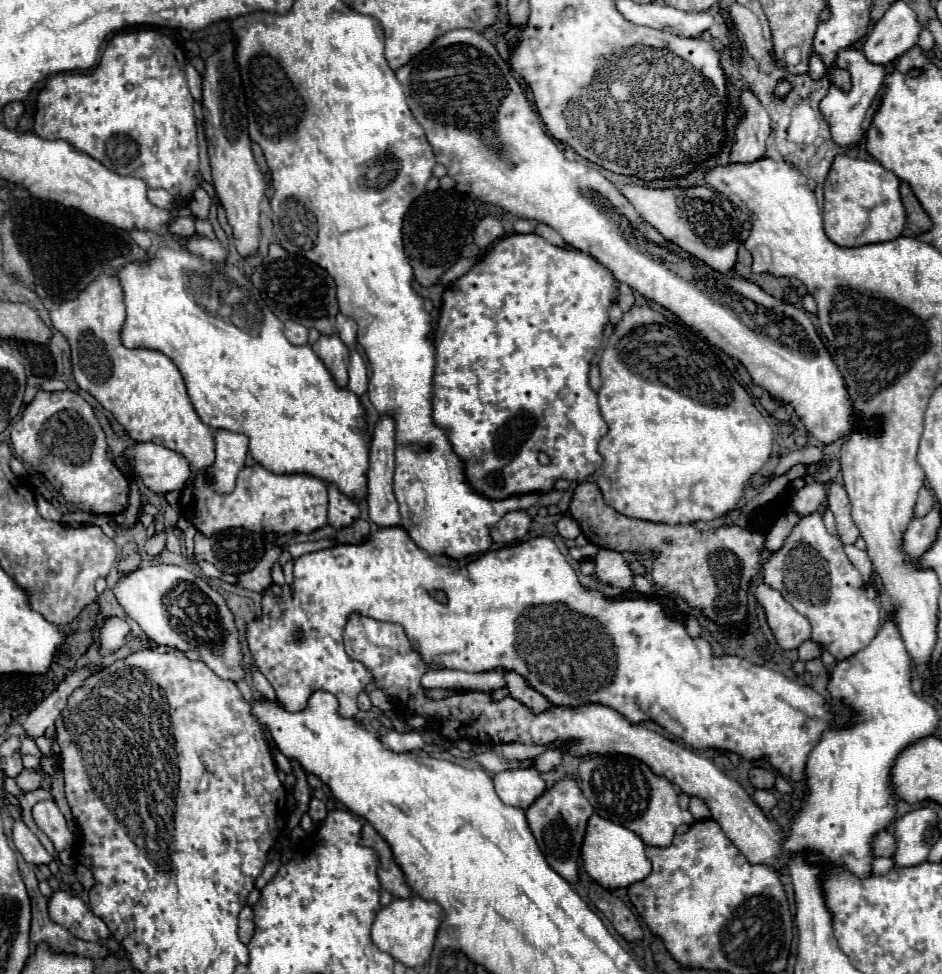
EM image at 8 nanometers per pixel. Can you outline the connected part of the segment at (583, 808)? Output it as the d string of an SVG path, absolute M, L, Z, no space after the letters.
M573 780L557 782L539 800L535 800L535 804L531 804L531 808L527 810L527 820L529 820L531 832L541 848L541 852L545 854L547 864L555 872L559 872L559 876L563 876L569 884L575 884L579 880L577 862L581 856L581 844L583 844L587 820L591 814L593 814L593 808L591 808L589 800L583 796L577 782L573 782Z

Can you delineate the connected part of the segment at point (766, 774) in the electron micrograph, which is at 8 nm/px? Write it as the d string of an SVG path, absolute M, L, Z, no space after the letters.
M753 766L753 768L749 770L749 780L753 782L755 788L759 788L759 790L769 790L769 788L773 788L775 772L769 770L769 768L763 768L763 766Z

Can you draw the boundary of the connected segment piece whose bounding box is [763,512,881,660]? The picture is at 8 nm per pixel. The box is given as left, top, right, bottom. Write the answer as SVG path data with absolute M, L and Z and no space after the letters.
M819 512L799 520L785 546L763 564L763 576L767 586L779 590L797 612L807 616L813 628L811 640L837 660L853 656L875 638L881 624L879 604L867 598L859 570L845 556L841 542L827 532Z

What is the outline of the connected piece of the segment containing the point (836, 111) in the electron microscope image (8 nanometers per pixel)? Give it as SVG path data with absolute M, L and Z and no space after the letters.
M841 48L837 52L835 66L837 68L845 68L851 74L851 90L849 92L843 92L839 86L831 84L827 96L819 102L819 110L821 110L821 116L825 118L825 122L829 124L831 140L837 146L847 148L847 146L855 146L855 144L859 144L863 140L865 114L867 114L869 106L873 104L877 92L881 90L883 76L887 74L887 66L879 66L879 64L867 62L865 56L859 50L855 50L855 48Z

